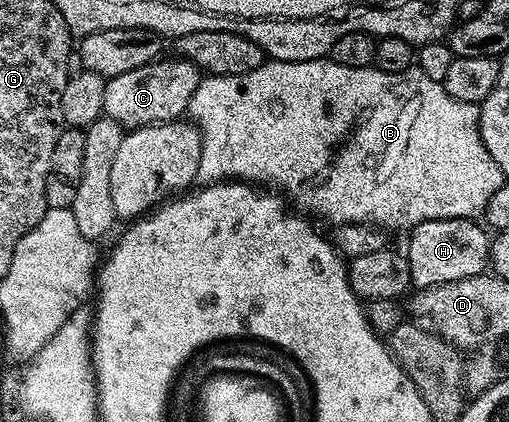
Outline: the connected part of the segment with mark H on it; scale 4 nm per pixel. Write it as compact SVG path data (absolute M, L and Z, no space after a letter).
M442 218L427 220L411 229L406 247L410 262L412 288L433 288L446 282L458 282L462 278L481 275L490 264L490 236L479 228L476 220Z

